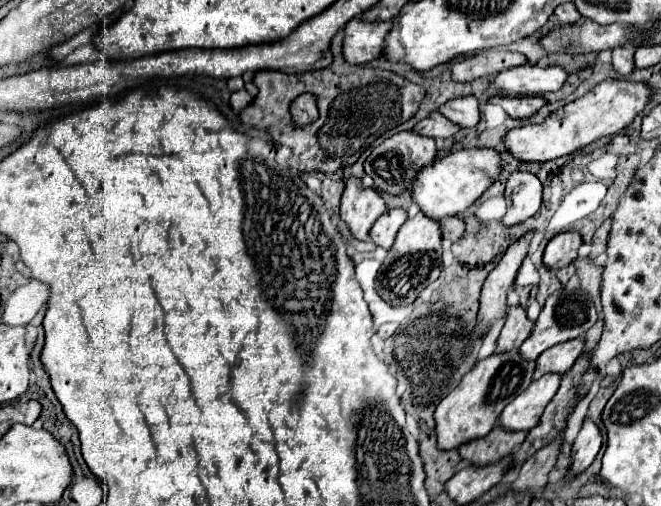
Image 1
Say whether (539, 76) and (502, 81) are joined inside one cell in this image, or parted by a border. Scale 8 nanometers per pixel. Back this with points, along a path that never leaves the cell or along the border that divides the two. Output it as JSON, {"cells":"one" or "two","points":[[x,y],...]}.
{"cells":"one","points":[[521,73]]}

